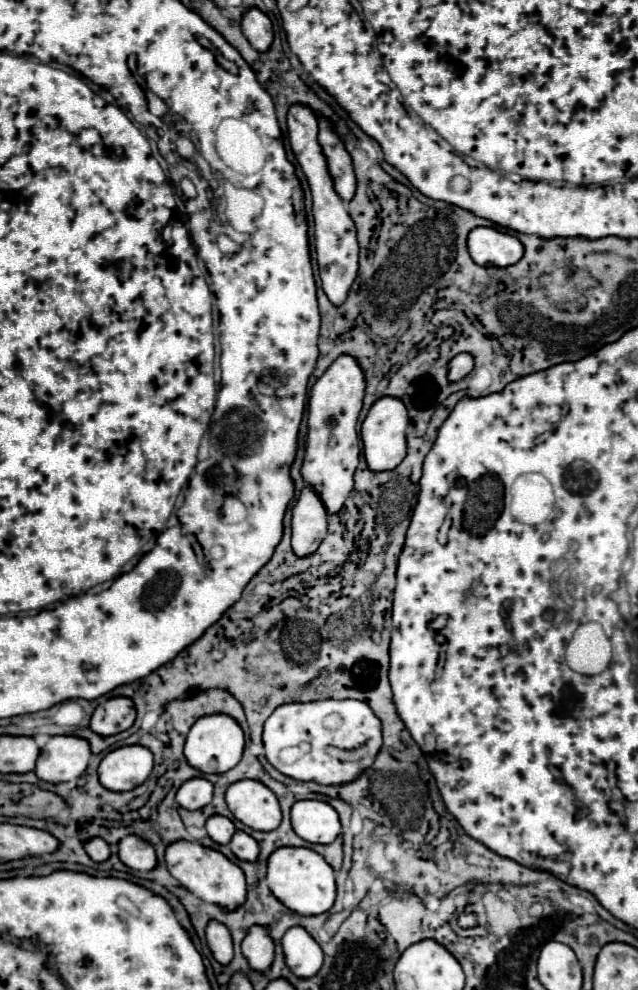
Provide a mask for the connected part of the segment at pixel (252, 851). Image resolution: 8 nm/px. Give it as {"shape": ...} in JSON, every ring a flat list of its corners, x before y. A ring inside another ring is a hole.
{"shape":[[236,831,228,847,230,847,232,853,234,853,238,859,242,859,242,861,254,863,254,859,258,859,258,851,260,851,258,843,256,843,256,839,252,839,252,837,250,837,248,833,244,833,244,831]]}

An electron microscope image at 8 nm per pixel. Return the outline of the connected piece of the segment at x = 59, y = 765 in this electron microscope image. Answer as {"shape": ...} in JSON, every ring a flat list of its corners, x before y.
{"shape":[[50,737,44,745,34,773,48,783,68,783,82,777,90,761,90,745,80,737]]}

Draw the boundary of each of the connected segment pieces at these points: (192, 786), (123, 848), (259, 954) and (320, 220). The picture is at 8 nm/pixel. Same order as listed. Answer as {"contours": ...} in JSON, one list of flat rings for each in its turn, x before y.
{"contours":[[[190,779,178,789,176,801,188,811,198,811,212,801,212,789,212,783,206,779]],[[128,835,120,841,118,857,126,867,134,871,152,871,156,867,154,847,136,835]],[[262,925,250,927,246,939,242,941,242,953,254,971,266,973,274,961,274,941,268,929]],[[292,105,288,111,288,135,290,147,300,163,312,193,312,215,314,215,314,243,316,243,316,259,320,267,322,289,328,295,332,305,342,305,348,297,348,291,358,273,358,241,356,241,356,227,346,211,344,201,334,191,326,157,318,145,318,119,316,115,304,105]]]}

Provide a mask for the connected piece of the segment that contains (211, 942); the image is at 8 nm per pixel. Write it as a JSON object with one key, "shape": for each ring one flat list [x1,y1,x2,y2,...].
{"shape":[[210,921,206,927,206,941,208,941,208,947,210,947,214,959,220,965,228,965,232,961,232,957,234,957,232,937,230,937,230,931,226,929,226,925,222,925,218,921]]}

